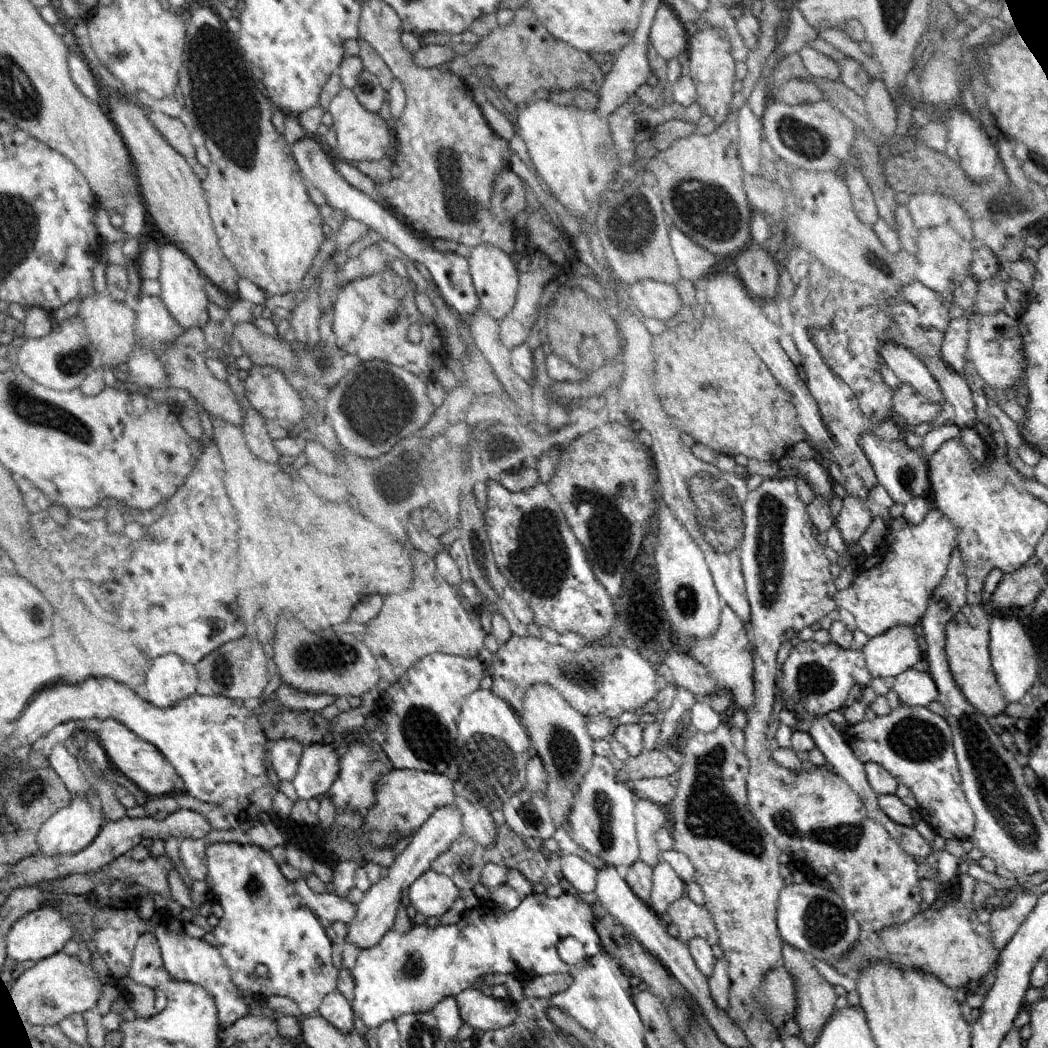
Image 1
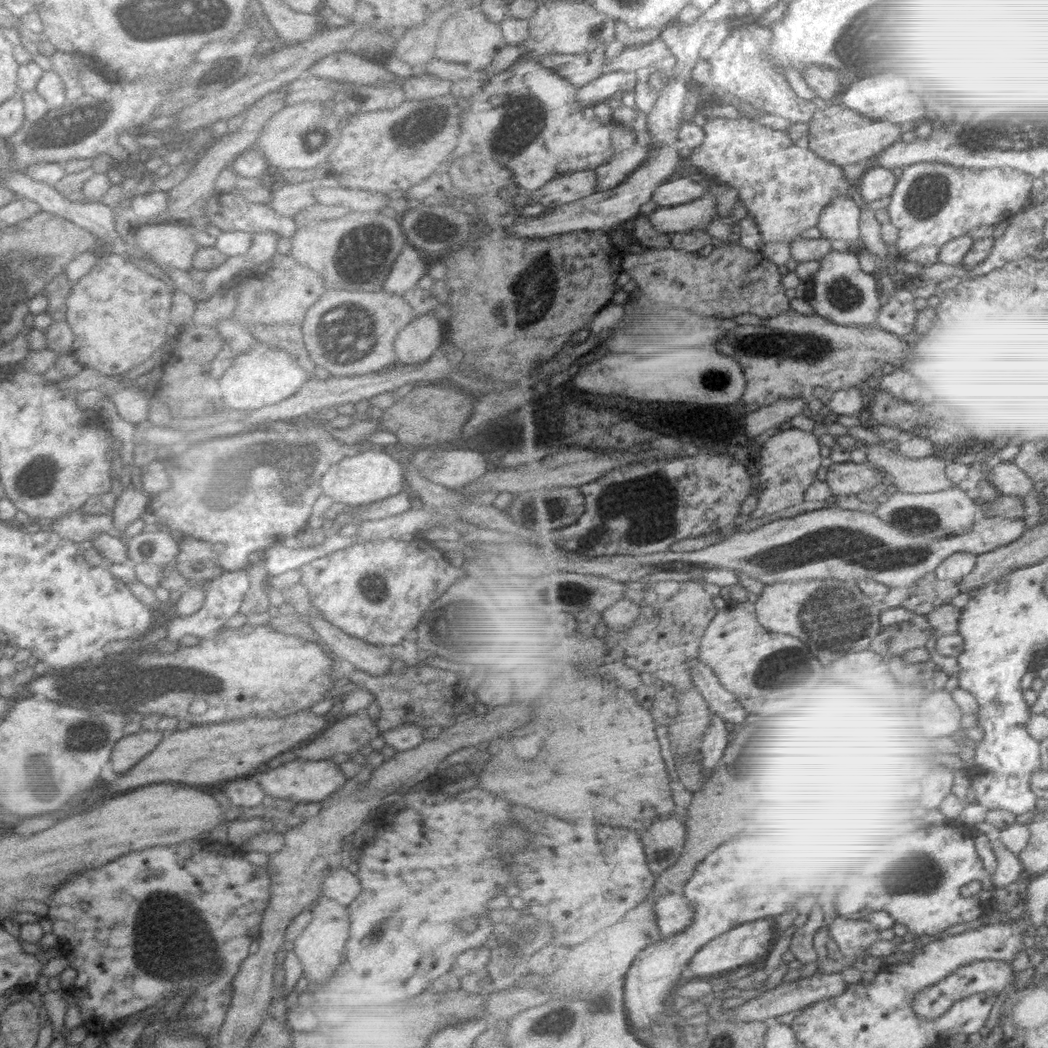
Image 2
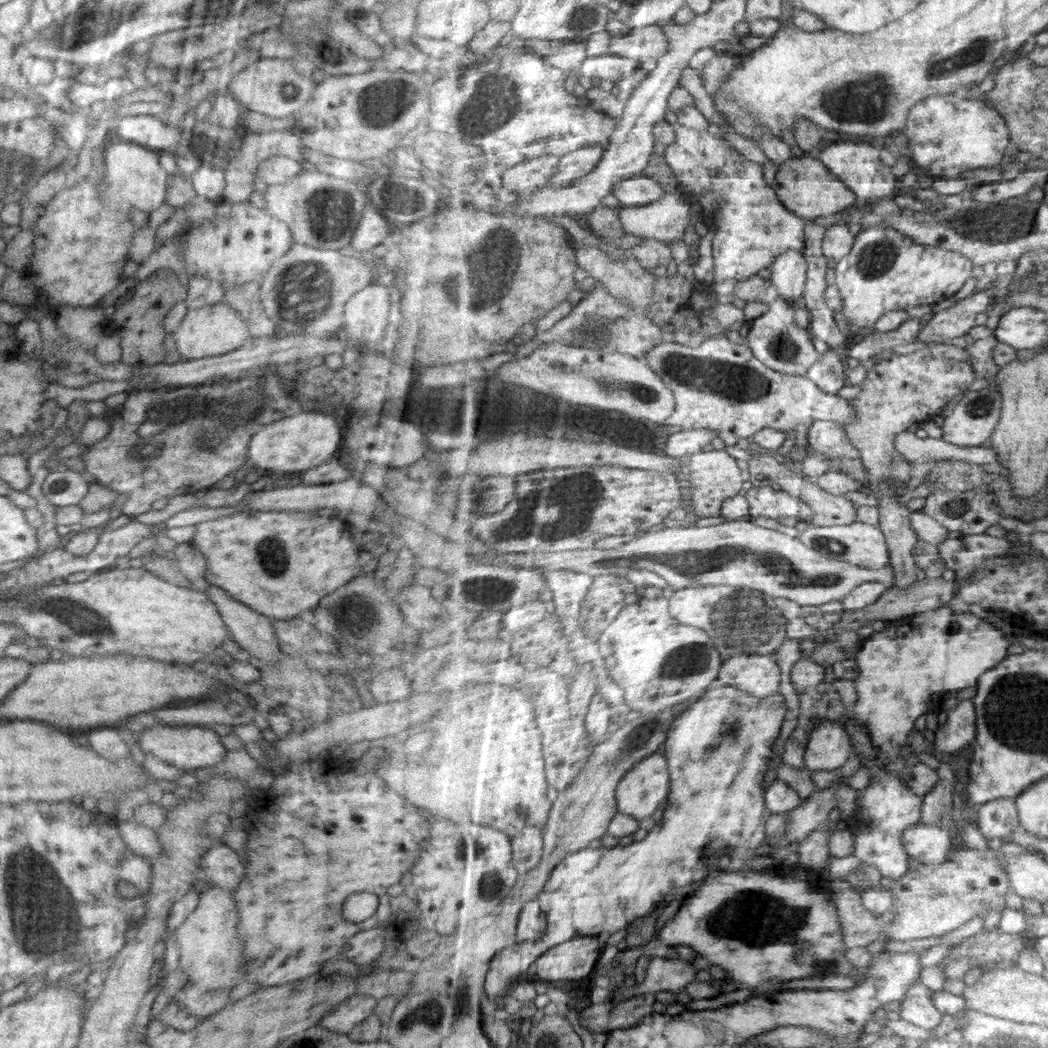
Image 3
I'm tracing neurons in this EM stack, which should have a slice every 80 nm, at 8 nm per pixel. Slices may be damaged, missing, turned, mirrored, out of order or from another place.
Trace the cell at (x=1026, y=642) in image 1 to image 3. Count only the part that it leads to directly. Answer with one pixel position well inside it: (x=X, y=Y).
(x=859, y=166)

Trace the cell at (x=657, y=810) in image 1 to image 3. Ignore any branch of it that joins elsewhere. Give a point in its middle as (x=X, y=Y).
(x=830, y=510)

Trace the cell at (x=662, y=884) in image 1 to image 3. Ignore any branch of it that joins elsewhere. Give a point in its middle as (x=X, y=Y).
(x=932, y=531)

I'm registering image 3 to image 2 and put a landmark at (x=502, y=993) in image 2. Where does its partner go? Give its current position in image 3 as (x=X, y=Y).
(x=388, y=975)

